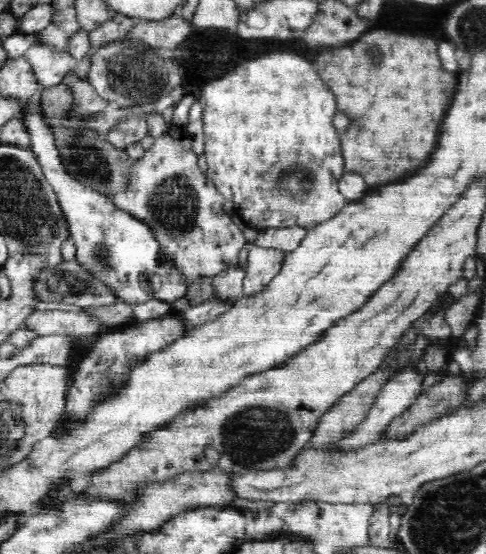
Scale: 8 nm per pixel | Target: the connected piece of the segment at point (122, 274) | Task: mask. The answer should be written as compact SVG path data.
M41 97L39 101L32 101L32 103L20 103L20 111L22 112L22 126L28 132L28 144L31 151L35 155L39 163L43 176L46 181L52 184L58 201L66 214L66 219L69 221L70 229L73 232L72 242L77 247L76 258L84 262L89 269L94 270L96 274L100 274L101 279L110 282L117 289L120 289L120 301L130 303L142 303L150 299L162 299L168 303L173 303L177 299L182 298L187 293L186 282L182 280L182 276L178 276L178 270L172 264L158 263L158 242L154 240L154 236L150 229L128 213L120 211L112 200L104 194L96 191L93 187L84 185L78 181L73 175L67 172L66 164L62 160L62 154L58 150L56 143L56 136L54 135L54 128L49 125L44 108L41 105Z

